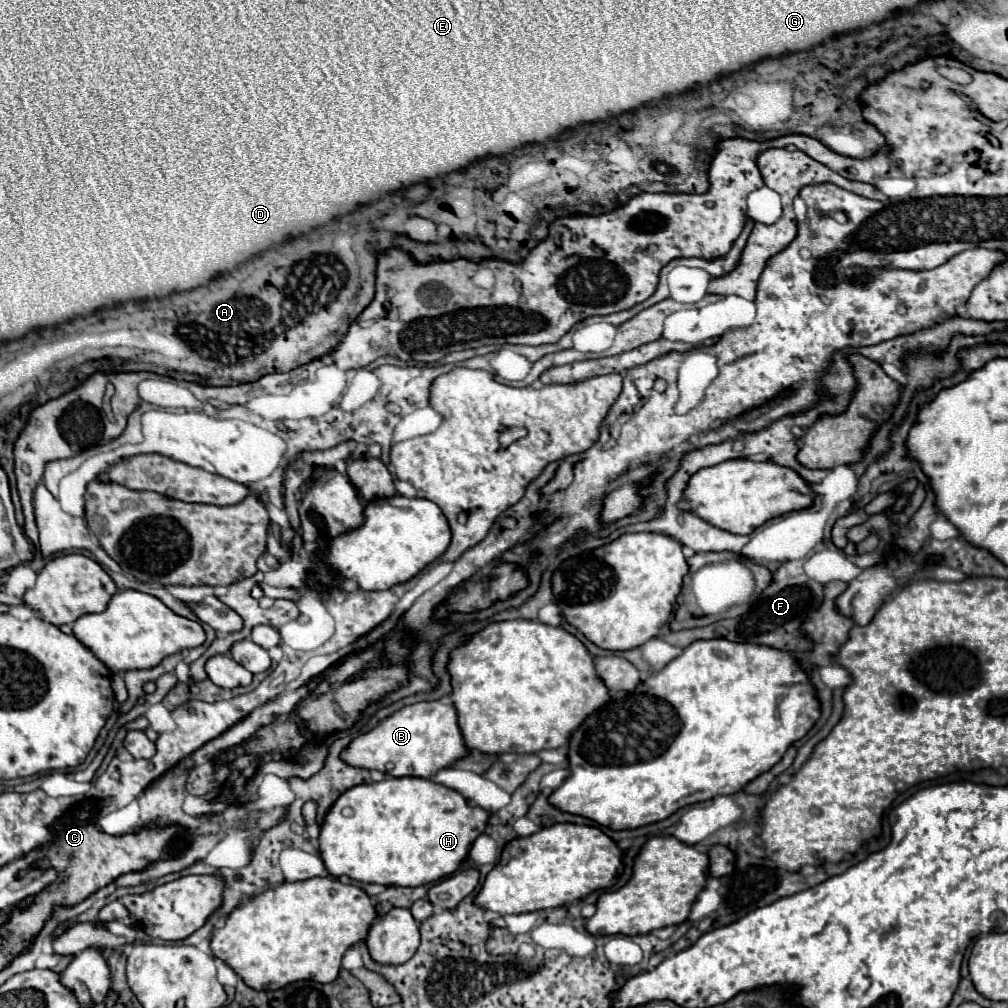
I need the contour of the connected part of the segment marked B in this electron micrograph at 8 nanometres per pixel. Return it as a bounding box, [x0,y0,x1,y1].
[342,702,470,778]

